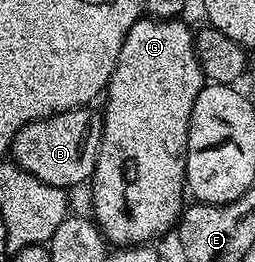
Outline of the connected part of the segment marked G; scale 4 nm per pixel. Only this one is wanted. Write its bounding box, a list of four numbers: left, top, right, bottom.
[91,18,203,246]

